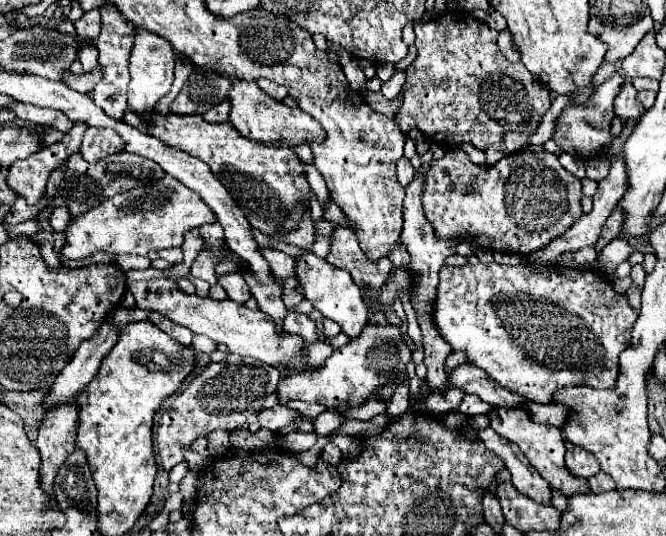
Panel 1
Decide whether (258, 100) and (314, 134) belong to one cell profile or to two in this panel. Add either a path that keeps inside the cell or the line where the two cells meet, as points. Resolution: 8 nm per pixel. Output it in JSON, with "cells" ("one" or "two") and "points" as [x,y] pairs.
{"cells":"one","points":[[267,101],[278,115],[286,125],[313,128]]}

